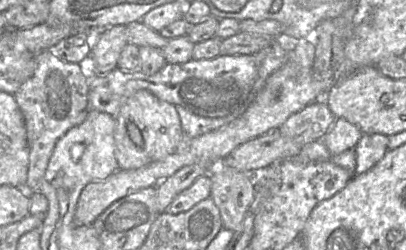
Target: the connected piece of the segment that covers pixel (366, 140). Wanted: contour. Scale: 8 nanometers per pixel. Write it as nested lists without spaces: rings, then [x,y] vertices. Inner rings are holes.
[[[379,133],[362,134],[353,150],[356,158],[355,175],[365,173],[388,151],[388,136]]]

